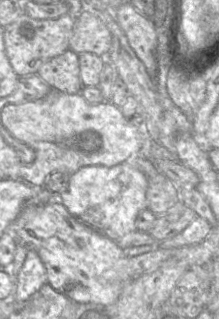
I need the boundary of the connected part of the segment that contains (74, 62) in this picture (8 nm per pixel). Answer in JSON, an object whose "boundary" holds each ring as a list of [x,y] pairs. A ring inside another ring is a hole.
{"boundary":[[[71,49],[44,63],[37,74],[52,89],[67,94],[81,92],[79,54]]]}

